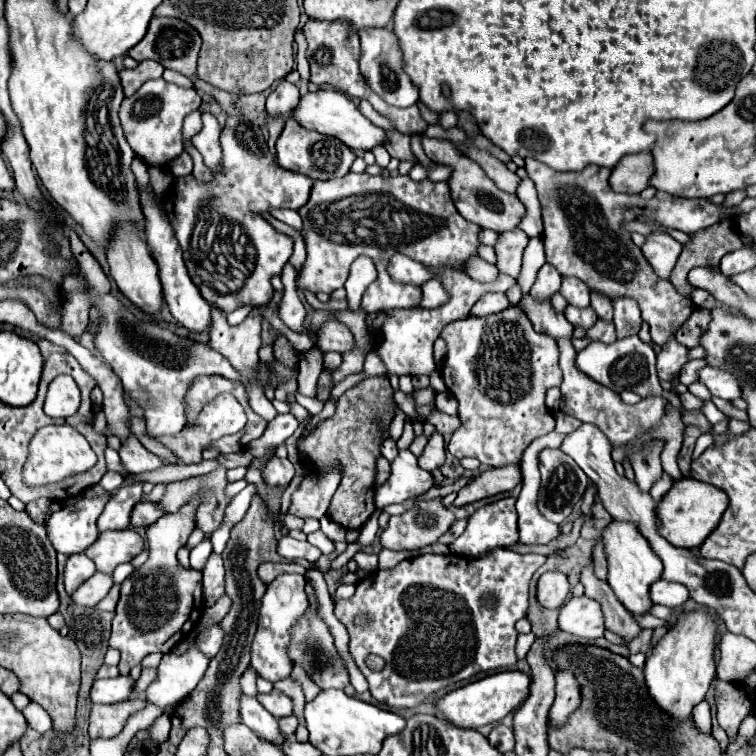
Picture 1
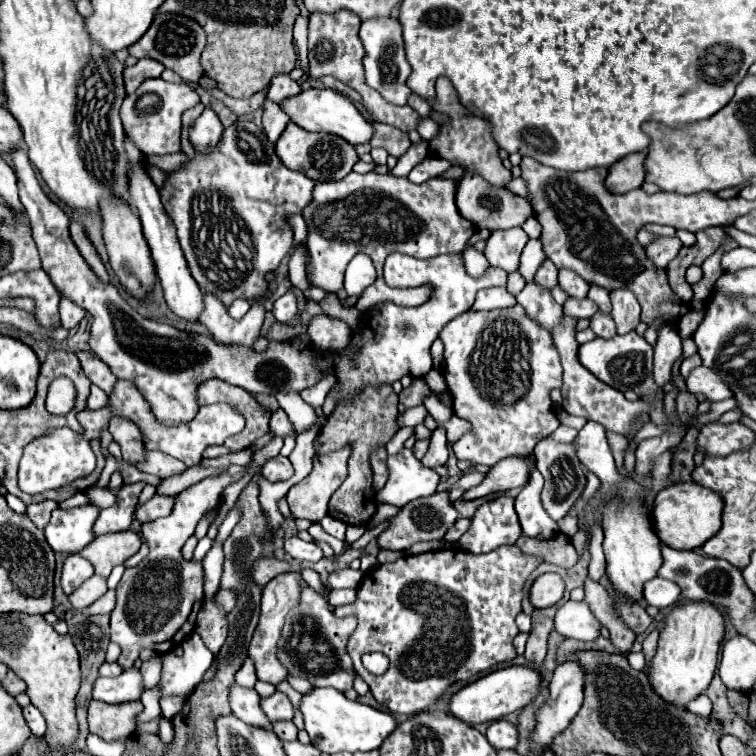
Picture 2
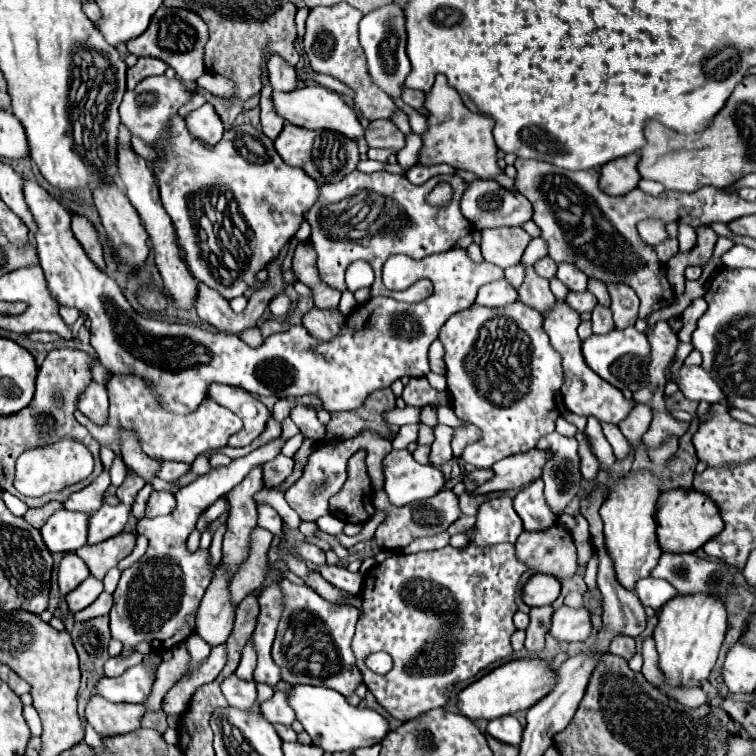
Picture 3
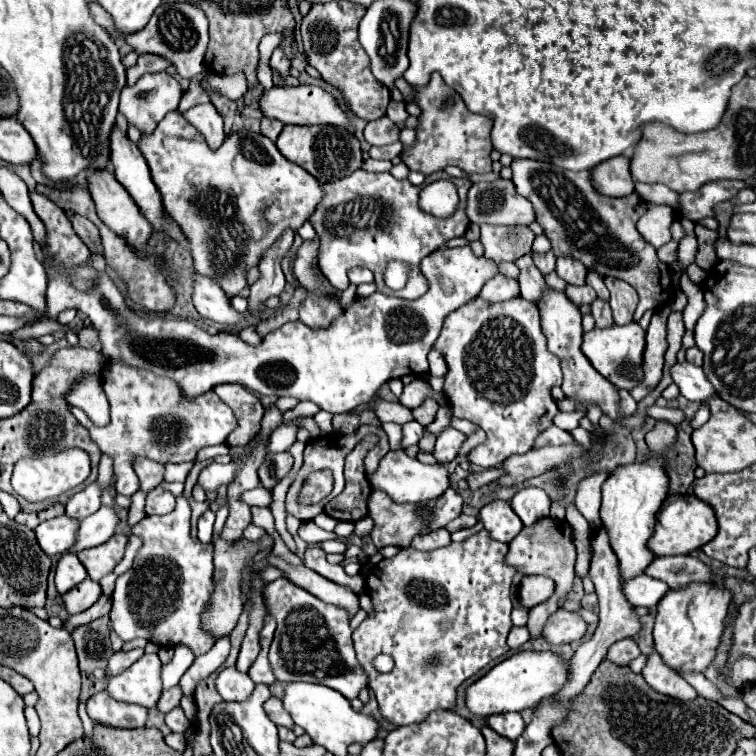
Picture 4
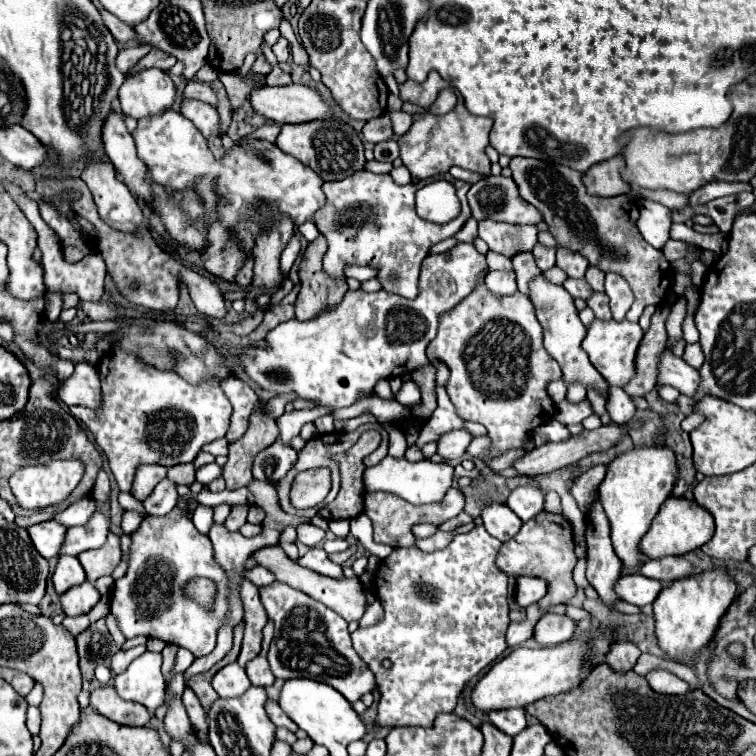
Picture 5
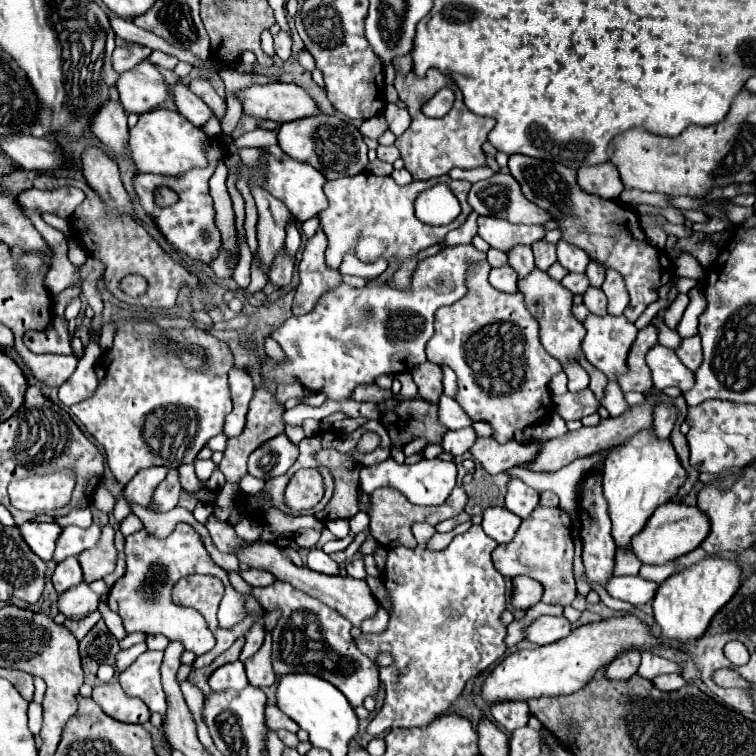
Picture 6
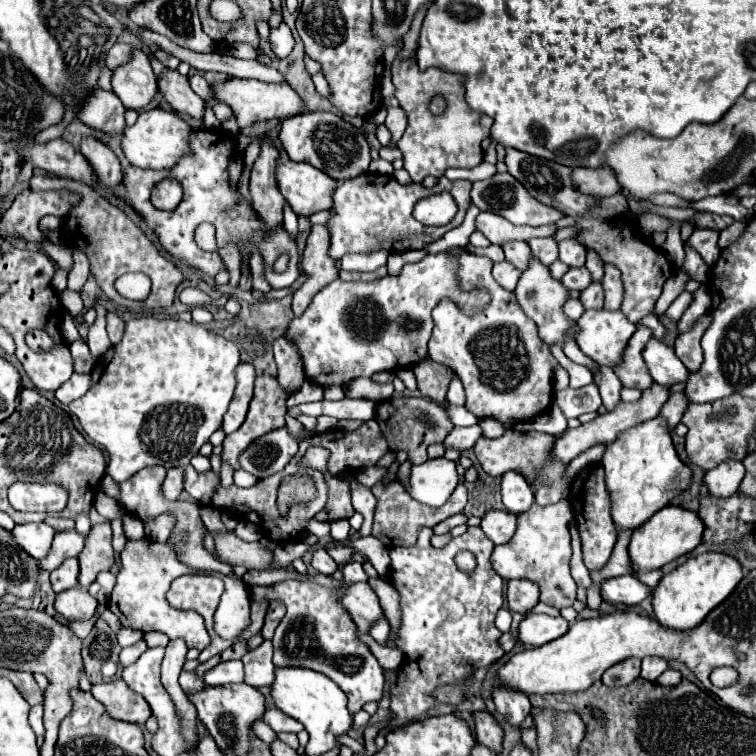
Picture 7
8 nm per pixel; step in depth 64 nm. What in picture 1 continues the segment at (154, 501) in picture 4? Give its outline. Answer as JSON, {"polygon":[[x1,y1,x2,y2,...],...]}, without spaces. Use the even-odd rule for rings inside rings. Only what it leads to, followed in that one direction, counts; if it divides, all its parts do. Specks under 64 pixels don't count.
{"polygon":[[138,502,136,508,132,510,132,518,130,518,130,526,132,528,146,528,150,524,154,524,158,518,162,516,162,510,158,510,156,504,152,502]]}

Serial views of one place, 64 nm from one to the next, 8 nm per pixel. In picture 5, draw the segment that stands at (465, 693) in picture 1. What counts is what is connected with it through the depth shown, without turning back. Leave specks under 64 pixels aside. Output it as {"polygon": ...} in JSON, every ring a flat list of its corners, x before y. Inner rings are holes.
{"polygon":[[574,638,552,648,514,648,504,660,496,662,482,680,478,680,470,694,474,708,482,712,502,708,526,708,528,704,534,704,536,700,542,700,546,696,568,692,572,686,582,682,580,674,586,656,584,650,588,650,586,644,590,644,590,640]]}

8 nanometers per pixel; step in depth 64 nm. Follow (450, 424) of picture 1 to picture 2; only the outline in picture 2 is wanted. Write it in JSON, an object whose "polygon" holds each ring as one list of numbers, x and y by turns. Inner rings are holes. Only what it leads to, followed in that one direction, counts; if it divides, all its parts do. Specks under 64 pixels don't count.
{"polygon":[[450,416,450,420,442,422,440,426,444,426,444,430,446,430,448,444,454,444,462,434,466,434,470,430,470,424,466,420,460,420,458,416]]}

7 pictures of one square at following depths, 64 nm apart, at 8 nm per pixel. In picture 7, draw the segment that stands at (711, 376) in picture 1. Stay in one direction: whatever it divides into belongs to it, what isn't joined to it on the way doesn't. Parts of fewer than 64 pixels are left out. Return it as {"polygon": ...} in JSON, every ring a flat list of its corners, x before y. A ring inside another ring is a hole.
{"polygon":[[652,338,648,346,644,348,644,360,648,364,650,376,660,386,672,386,678,382,686,382,690,376,690,372,680,362,680,358,674,354,674,350,658,342,656,338]]}

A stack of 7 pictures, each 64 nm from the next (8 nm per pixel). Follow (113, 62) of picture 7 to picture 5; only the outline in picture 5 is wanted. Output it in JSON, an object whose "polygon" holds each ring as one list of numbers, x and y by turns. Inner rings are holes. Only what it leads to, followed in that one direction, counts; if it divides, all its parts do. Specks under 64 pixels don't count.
{"polygon":[[134,46,134,48,124,48,118,52,118,58,116,58,116,66,120,68,120,72,128,72,142,56,146,56,150,52,150,48,146,46]]}

